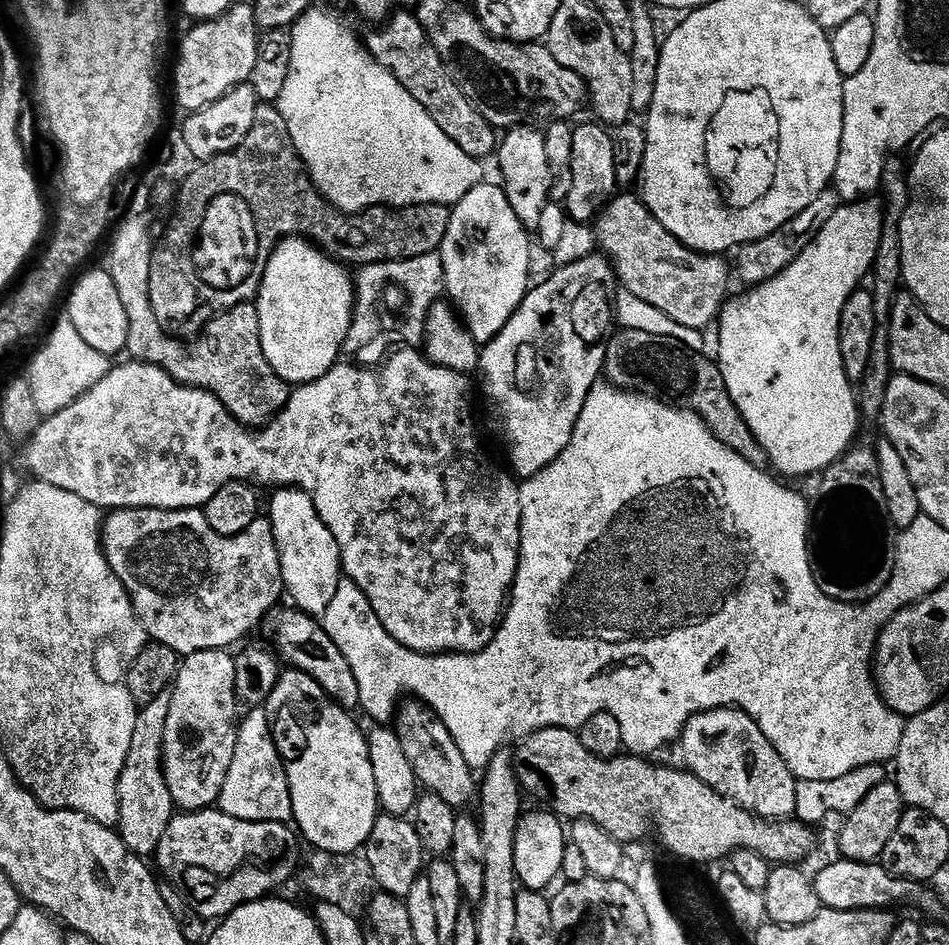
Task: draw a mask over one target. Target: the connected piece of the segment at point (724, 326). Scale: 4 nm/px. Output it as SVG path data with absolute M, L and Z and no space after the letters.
M865 198L841 203L840 209L834 214L834 218L830 218L830 222L826 222L826 226L822 226L822 230L817 236L809 239L808 245L802 250L802 254L798 254L798 258L794 258L794 262L790 262L790 266L786 266L786 270L782 270L764 284L749 287L745 291L748 292L745 296L740 296L737 300L735 298L729 299L723 310L720 311L718 317L718 329L720 328L718 363L722 378L726 382L726 390L734 402L734 406L738 406L742 418L746 418L750 430L754 430L754 438L758 438L758 442L766 450L769 465L773 469L776 467L777 470L775 469L775 471L781 477L812 475L815 477L817 474L823 473L824 469L830 467L833 462L842 459L848 453L849 448L857 443L856 431L859 430L860 424L862 425L862 417L853 381L849 380L846 370L842 366L840 323L842 322L842 306L846 306L848 299L863 285L860 284L863 280L865 283L866 277L872 271L874 258L878 254L878 246L884 233L884 208L881 201L877 200L876 198Z

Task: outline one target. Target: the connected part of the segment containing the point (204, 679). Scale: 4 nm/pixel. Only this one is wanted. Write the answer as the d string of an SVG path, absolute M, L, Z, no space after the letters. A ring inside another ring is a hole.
M202 650L183 657L176 674L164 735L164 777L175 807L184 812L213 807L226 782L238 731L235 669L231 651Z

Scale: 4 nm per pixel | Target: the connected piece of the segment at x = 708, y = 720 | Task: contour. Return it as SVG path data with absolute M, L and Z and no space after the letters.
M715 708L692 716L682 733L683 744L687 771L706 782L706 786L710 786L715 792L721 792L728 800L735 800L741 808L764 820L791 820L795 817L797 779L786 762L782 762L778 750L770 746L766 734L758 730L758 722L754 722L754 718L750 718L746 712L741 712L739 708Z

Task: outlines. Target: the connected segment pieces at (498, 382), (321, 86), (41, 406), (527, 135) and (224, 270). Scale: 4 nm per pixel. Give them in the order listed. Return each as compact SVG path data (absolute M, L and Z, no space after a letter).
M593 254L555 270L557 272L549 280L529 291L510 322L506 322L504 329L490 343L483 345L480 354L478 372L484 375L484 388L489 398L504 415L504 428L512 439L510 468L521 481L549 468L558 454L570 446L578 414L582 414L582 406L586 406L586 398L604 370L608 346L604 342L596 343L609 335L608 327L614 324L614 300L611 295L608 297L608 288L615 289L618 281L607 256Z
M313 6L292 25L290 35L292 35L292 40L290 39L292 50L290 78L286 78L286 86L280 95L278 107L282 118L286 118L290 138L294 142L296 153L300 155L300 160L304 164L312 184L324 196L324 199L334 205L338 211L345 214L363 214L370 208L381 206L389 208L409 208L415 204L455 206L463 196L470 194L470 190L474 190L474 186L482 183L481 161L466 154L466 150L462 150L462 146L458 146L458 142L450 142L450 138L446 138L446 134L442 134L438 122L434 122L434 118L430 118L430 114L426 114L426 110L422 110L422 106L418 106L418 102L414 102L410 90L406 90L406 86L402 86L398 82L398 78L394 78L394 74L390 74L390 70L386 70L370 55L367 47L362 43L361 37L359 40L334 13L327 12L326 9L319 8L319 6Z
M62 316L50 340L33 360L32 370L28 374L40 416L47 418L60 413L96 386L111 369L111 359L82 338L72 319Z
M536 126L507 129L498 144L499 156L499 179L510 206L514 206L514 214L518 214L518 222L522 222L529 230L536 230L541 221L542 210L546 209L552 195L552 175L550 161L546 159L544 132Z
M222 192L214 202L204 210L202 222L192 242L192 272L198 284L206 284L210 292L234 290L238 288L252 264L256 252L256 234L250 212L246 208L246 198L238 192Z

